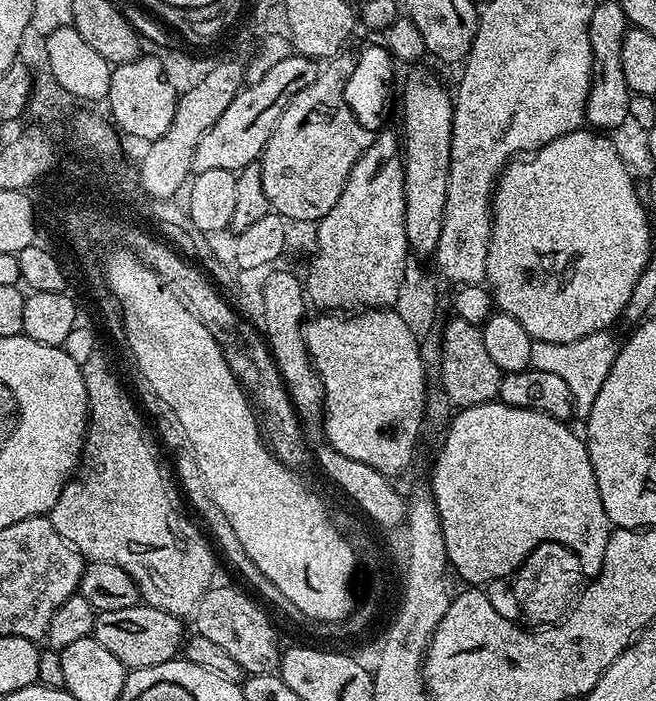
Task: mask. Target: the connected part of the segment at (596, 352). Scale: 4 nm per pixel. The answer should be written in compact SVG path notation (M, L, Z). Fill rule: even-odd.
M605 330L586 334L586 338L578 338L574 342L542 342L533 340L530 346L530 362L533 368L546 370L546 374L554 374L566 381L572 395L572 406L577 417L586 418L594 406L594 398L598 398L598 390L602 390L602 382L610 374L616 361L618 340L612 337L611 331Z

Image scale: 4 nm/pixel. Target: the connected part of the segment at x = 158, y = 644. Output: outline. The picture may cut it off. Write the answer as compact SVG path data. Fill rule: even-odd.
M146 603L126 606L126 610L110 610L101 612L96 617L96 625L92 636L103 646L110 650L118 662L126 670L158 666L162 662L170 662L181 655L186 643L185 621L174 614L166 614L166 610L158 610Z

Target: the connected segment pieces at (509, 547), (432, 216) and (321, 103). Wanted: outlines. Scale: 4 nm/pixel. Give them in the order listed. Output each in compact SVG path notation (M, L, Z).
M493 402L490 404L479 404L469 408L461 408L449 419L446 425L448 433L444 436L444 445L440 448L440 453L436 456L436 465L432 468L432 489L430 495L436 502L436 509L440 515L440 525L442 534L446 542L446 554L453 573L456 572L465 580L468 586L488 586L491 580L500 580L511 577L519 568L522 561L536 549L539 544L553 543L562 548L569 548L576 553L580 559L580 564L584 567L585 573L589 577L596 577L600 572L600 567L606 558L606 542L610 531L610 521L608 512L602 506L602 498L598 494L598 482L594 478L594 470L590 462L588 445L583 439L580 440L568 429L569 425L563 420L555 420L538 410L526 410L525 408L515 408L509 404Z
M416 72L404 88L404 197L406 198L406 238L413 253L431 257L442 234L442 218L446 210L446 186L450 178L452 149L453 97L440 85L432 72Z
M337 54L321 67L320 73L282 110L282 118L274 126L270 138L266 142L264 152L258 161L262 170L262 186L266 189L266 198L271 211L291 222L305 220L319 222L342 198L342 190L350 178L350 170L354 170L354 162L362 158L362 154L373 142L373 133L368 132L355 120L350 106L347 105L344 91L347 79L354 73L357 57Z

